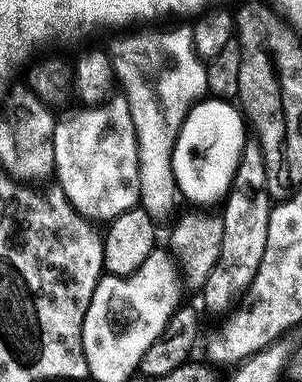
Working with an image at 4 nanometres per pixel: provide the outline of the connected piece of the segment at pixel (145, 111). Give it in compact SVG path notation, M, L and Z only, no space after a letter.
M148 27L143 31L130 31L117 36L120 38L112 46L107 46L106 52L112 60L122 96L130 107L130 119L136 132L139 208L145 209L153 221L163 223L177 212L176 201L180 197L172 166L174 143L188 112L199 101L205 100L208 84L205 62L201 61L192 46L191 28L156 28L160 27Z

